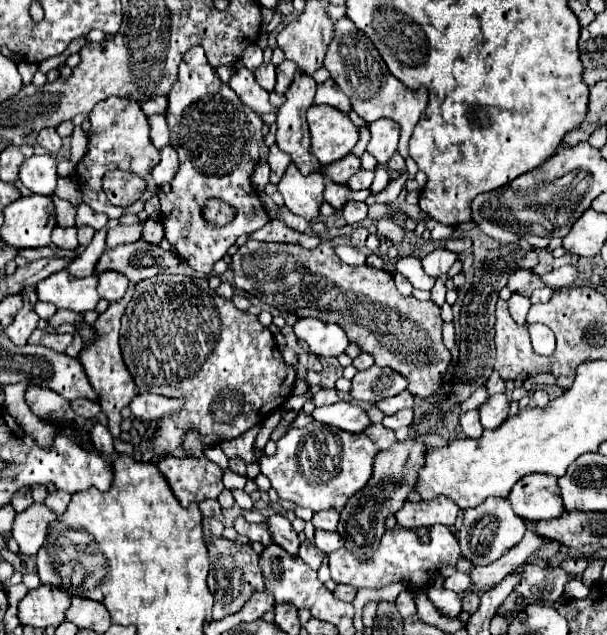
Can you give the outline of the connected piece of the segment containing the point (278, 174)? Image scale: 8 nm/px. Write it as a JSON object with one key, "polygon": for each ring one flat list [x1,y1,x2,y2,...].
{"polygon":[[273,144,271,148,269,148,271,152,269,152,269,166,271,166,271,184,279,184,279,180,283,178,283,172,287,170,287,166,291,164,291,160,289,160,289,156,285,154,285,152,279,152,279,148,277,148,277,144]]}

